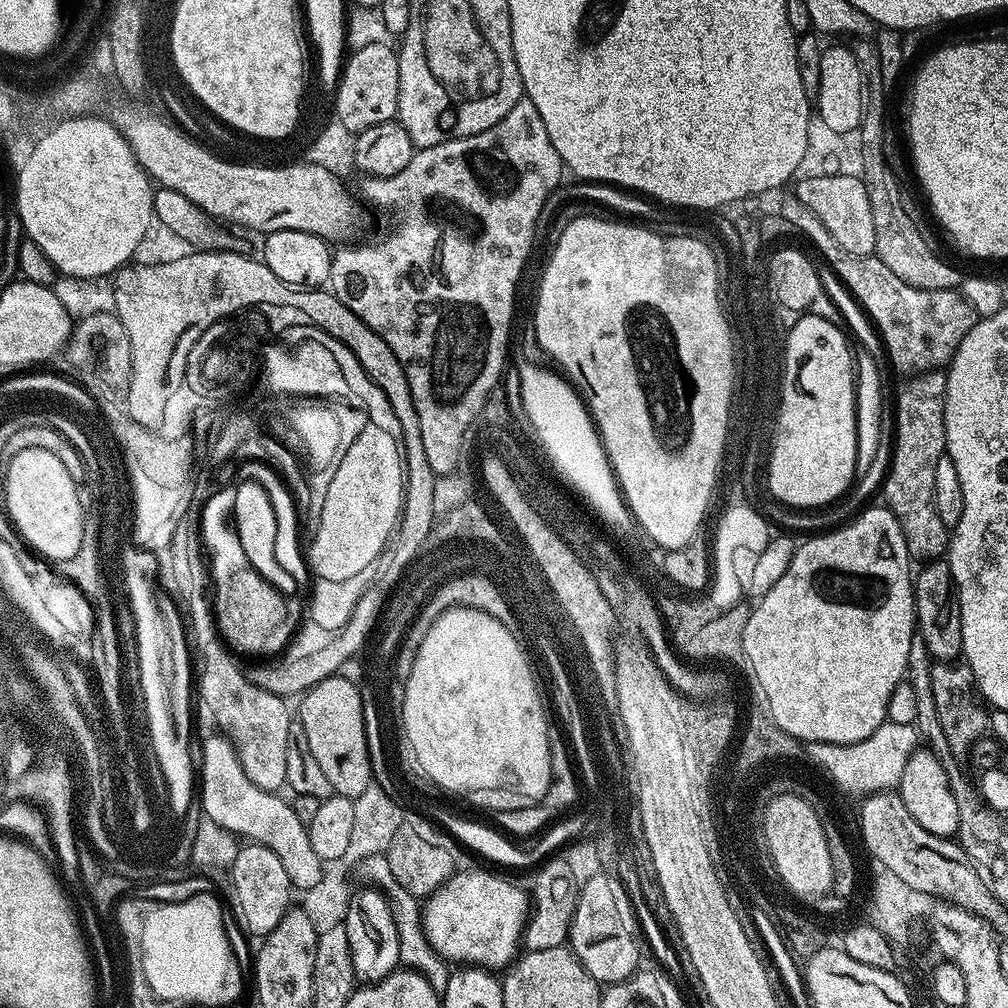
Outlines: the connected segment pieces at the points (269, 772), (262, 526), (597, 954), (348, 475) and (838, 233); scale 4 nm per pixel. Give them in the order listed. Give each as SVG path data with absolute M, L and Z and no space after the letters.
M208 638L202 644L204 664L200 672L200 696L209 712L223 727L221 729L236 745L236 751L250 782L268 792L281 791L287 783L286 747L289 741L289 726L292 723L287 701L262 690L244 672L241 673L228 658L229 653L224 651L223 643L219 639L216 640Z
M262 462L253 463L250 467L252 467L250 472L255 480L246 480L240 483L232 492L234 527L239 534L239 541L242 542L242 548L246 551L250 564L280 593L286 598L290 598L296 590L299 590L300 584L279 564L274 551L276 516L274 516L269 492L264 486L273 469Z
M602 875L592 879L592 876L587 877L585 883L581 883L577 891L577 899L575 910L572 914L571 924L569 926L568 944L576 957L579 959L583 968L594 977L601 985L617 984L620 980L632 975L641 967L640 948L642 952L642 937L638 931L636 922L636 914L634 911L633 901L629 899L627 887L622 887L611 893L601 888L605 885L605 877Z
M375 422L365 423L358 431L358 436L351 443L346 457L338 468L334 479L326 494L321 497L318 512L320 520L316 530L316 541L308 548L307 564L309 571L319 580L342 583L351 576L358 574L372 564L372 556L377 554L398 508L398 494L400 494L400 472L398 472L398 458L394 442L388 434L380 429Z
M827 174L818 178L802 178L795 181L794 194L834 234L834 242L855 256L870 256L875 253L874 214L870 214L870 198L859 175L834 176Z

